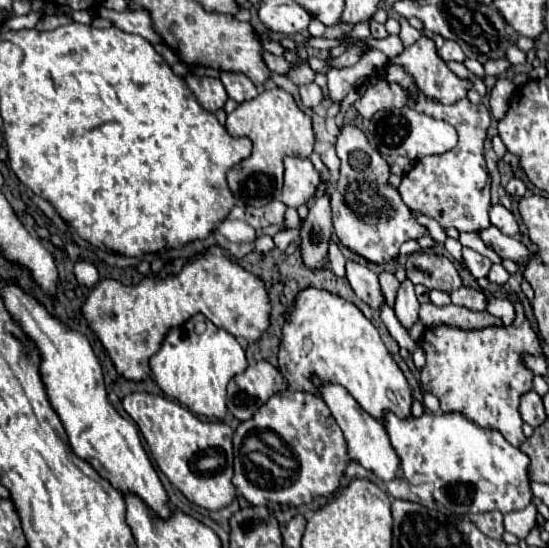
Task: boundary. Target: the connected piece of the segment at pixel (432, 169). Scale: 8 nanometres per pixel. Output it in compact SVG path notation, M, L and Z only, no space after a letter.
M417 95L415 109L421 113L429 113L435 119L443 119L457 129L459 145L443 155L423 157L415 163L415 167L403 177L399 185L399 193L405 205L415 211L435 219L445 229L457 229L459 233L481 233L489 223L489 175L483 159L483 143L489 129L489 109L479 103L473 105L469 99L461 99L455 105L443 105L435 99Z

